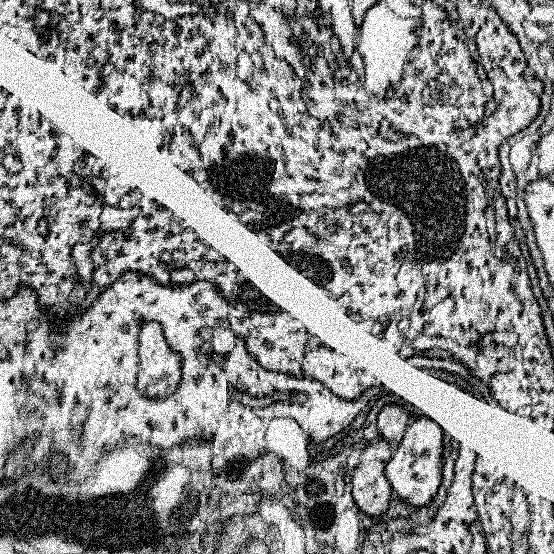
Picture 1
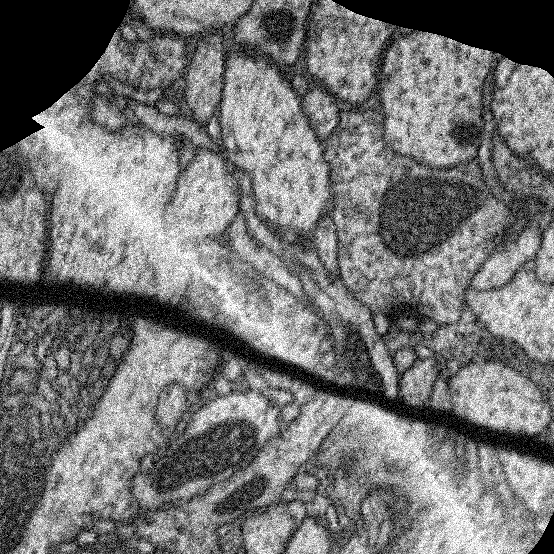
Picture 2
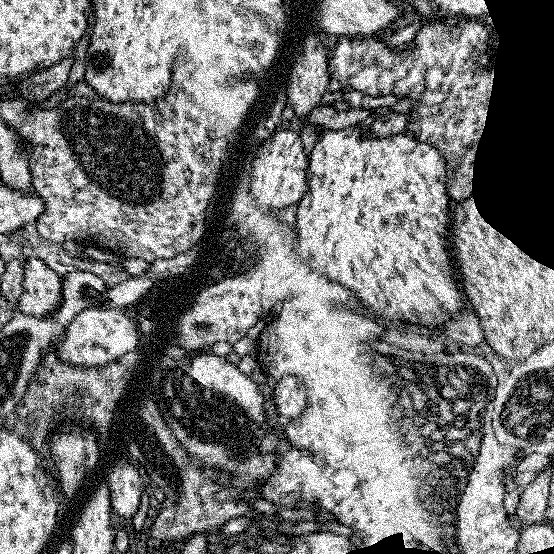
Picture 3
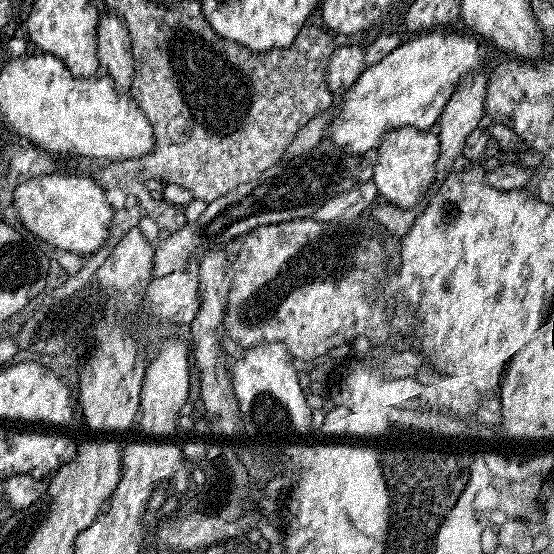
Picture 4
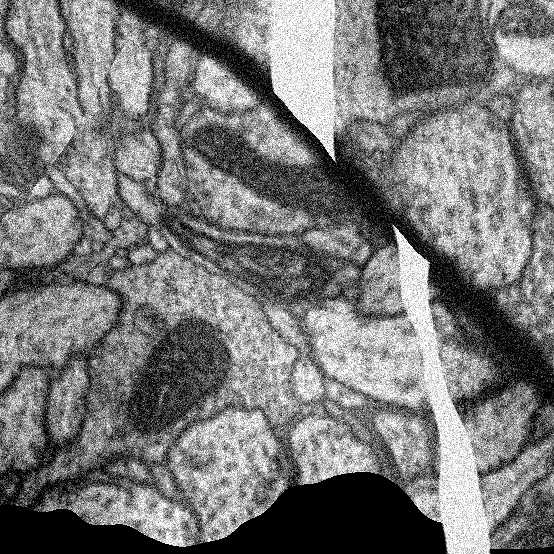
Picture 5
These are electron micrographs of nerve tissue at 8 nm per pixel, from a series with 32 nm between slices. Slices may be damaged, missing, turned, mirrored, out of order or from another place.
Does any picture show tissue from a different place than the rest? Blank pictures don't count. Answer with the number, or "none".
1

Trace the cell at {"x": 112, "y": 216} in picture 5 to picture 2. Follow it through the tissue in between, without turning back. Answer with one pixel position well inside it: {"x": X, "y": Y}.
{"x": 405, "y": 357}

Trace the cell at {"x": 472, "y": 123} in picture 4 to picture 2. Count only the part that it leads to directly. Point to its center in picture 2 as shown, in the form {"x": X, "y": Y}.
{"x": 202, "y": 91}

